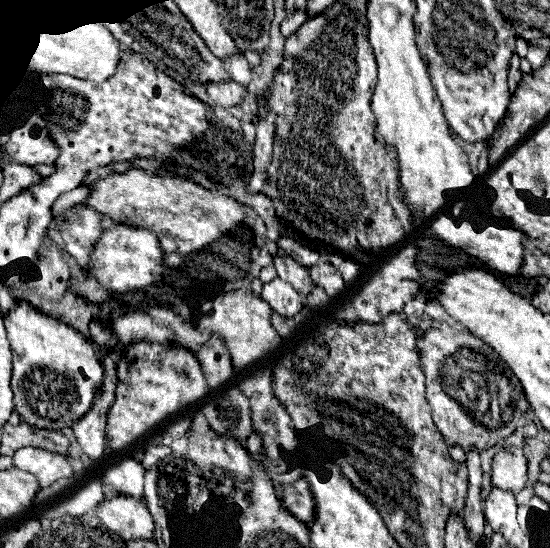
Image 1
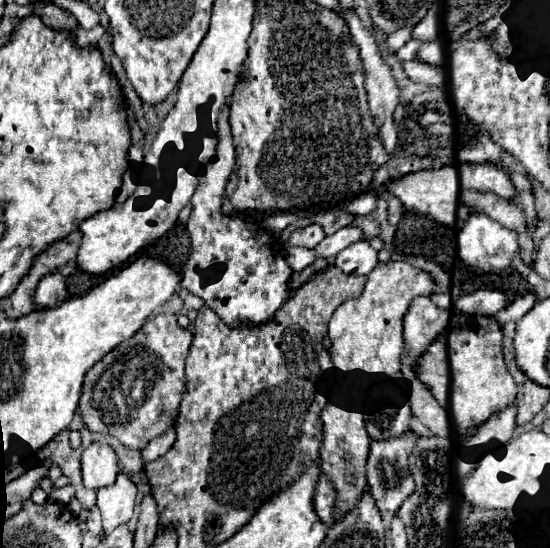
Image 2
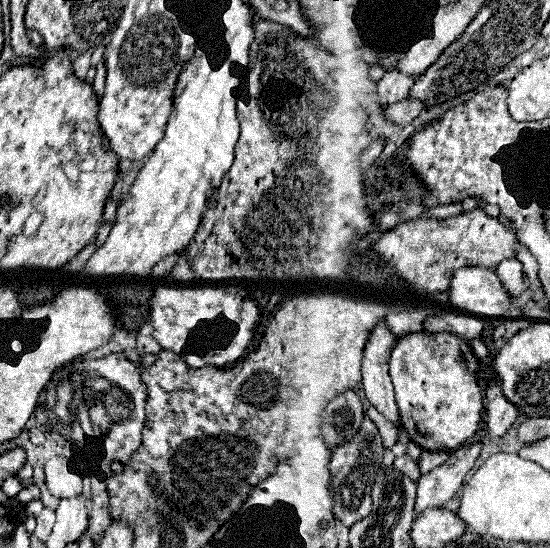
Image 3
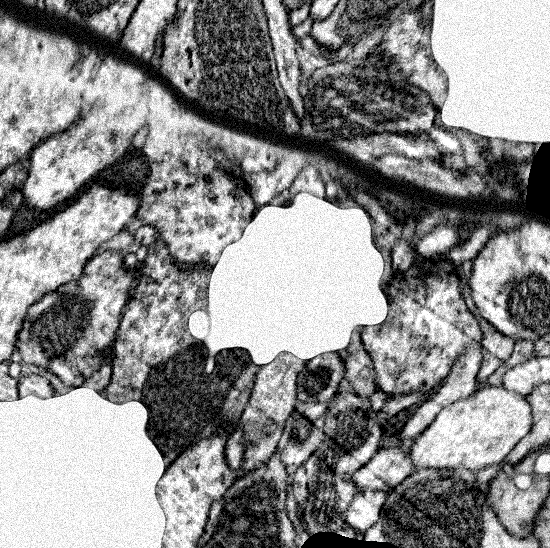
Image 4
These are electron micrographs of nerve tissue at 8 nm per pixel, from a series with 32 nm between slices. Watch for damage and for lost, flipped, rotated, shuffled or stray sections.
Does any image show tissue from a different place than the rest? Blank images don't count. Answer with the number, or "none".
none

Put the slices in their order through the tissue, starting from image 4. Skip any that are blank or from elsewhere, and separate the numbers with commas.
4, 2, 1, 3

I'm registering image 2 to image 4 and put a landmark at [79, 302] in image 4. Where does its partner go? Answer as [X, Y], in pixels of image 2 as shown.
[140, 360]

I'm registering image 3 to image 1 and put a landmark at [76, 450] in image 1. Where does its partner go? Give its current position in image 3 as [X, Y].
[515, 434]

